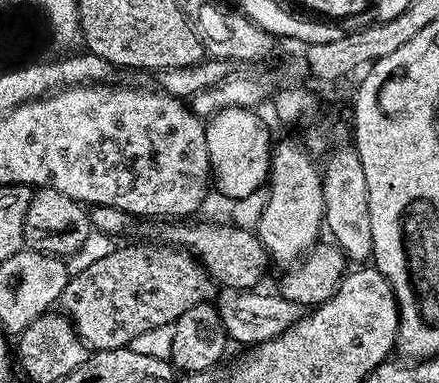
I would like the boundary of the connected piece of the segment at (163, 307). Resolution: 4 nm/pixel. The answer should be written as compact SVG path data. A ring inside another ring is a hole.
M118 245L109 256L104 256L103 260L95 260L83 272L70 277L61 293L59 306L90 351L114 350L120 346L128 346L129 342L142 335L143 332L160 326L171 327L176 319L189 308L212 303L218 297L217 283L210 278L209 273L205 271L205 265L194 254L176 246L160 245Z

